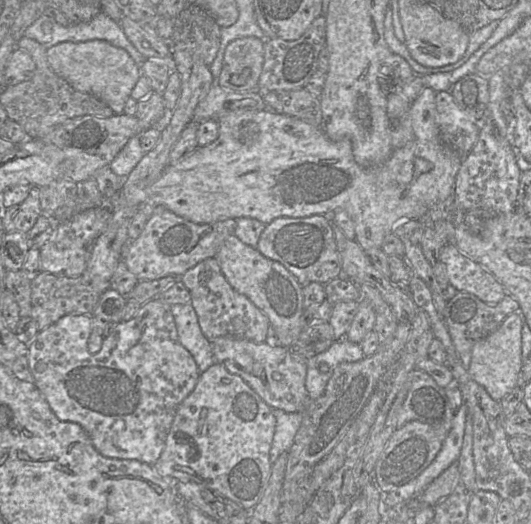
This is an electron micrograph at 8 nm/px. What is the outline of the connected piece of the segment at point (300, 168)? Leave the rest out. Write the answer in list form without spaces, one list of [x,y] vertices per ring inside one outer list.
[[[424,88],[420,92],[407,113],[398,120],[399,125],[406,118],[410,120],[413,129],[413,139],[404,146],[394,149],[390,157],[382,165],[373,168],[364,167],[357,163],[353,155],[350,141],[332,141],[326,136],[322,129],[304,120],[277,113],[270,108],[266,110],[229,109],[226,105],[226,107],[221,107],[221,110],[219,110],[217,114],[219,118],[215,118],[218,124],[217,139],[209,145],[199,147],[184,160],[164,168],[161,175],[146,188],[144,203],[153,206],[162,206],[173,214],[198,225],[212,224],[226,219],[236,220],[239,218],[256,219],[268,225],[275,219],[281,217],[304,218],[316,215],[335,214],[344,211],[354,222],[355,240],[358,244],[364,246],[366,249],[382,250],[382,244],[385,237],[391,234],[393,226],[398,221],[420,220],[425,217],[433,207],[450,199],[453,195],[456,176],[461,165],[461,157],[454,150],[446,146],[439,137],[438,127],[436,125],[435,96],[436,92],[430,88]]]

